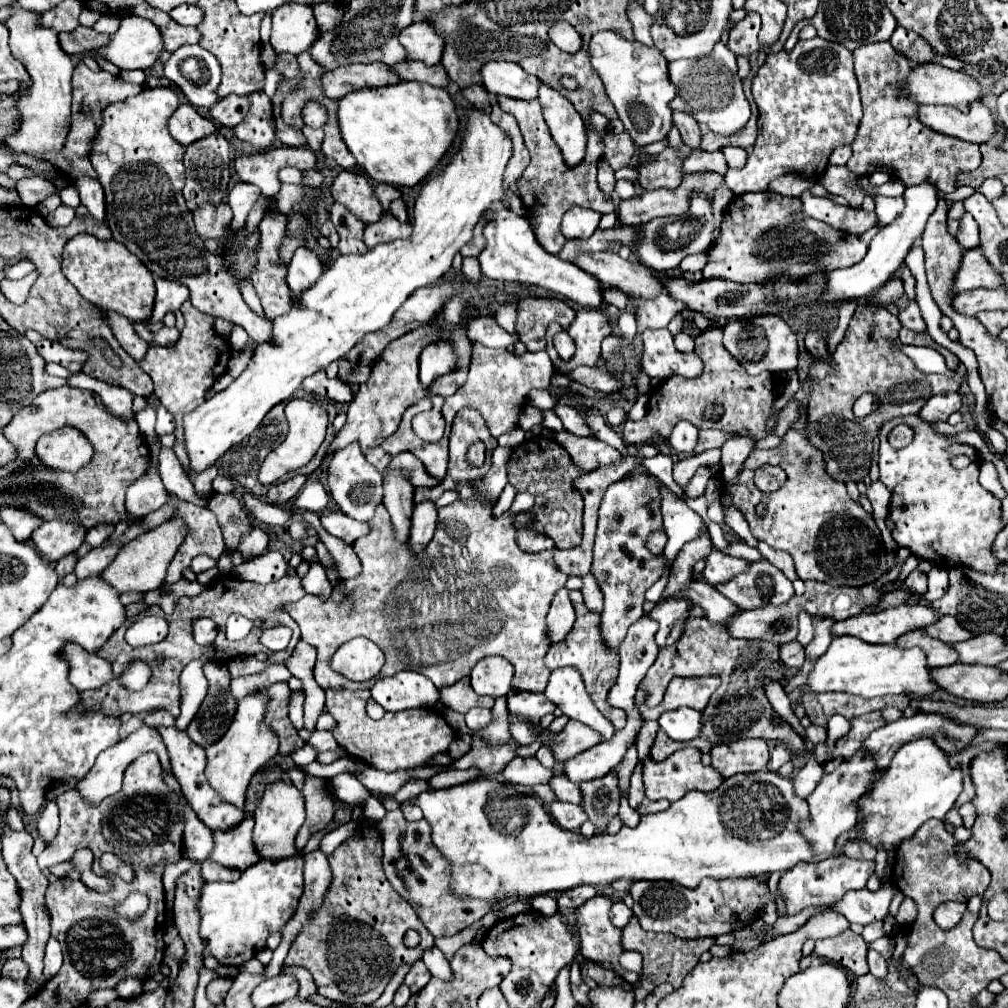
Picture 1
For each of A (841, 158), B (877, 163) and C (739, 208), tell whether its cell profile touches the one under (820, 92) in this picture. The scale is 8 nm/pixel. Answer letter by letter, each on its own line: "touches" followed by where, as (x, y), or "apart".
A: touches (833, 150)
B: touches (859, 96)
C: touches (752, 192)

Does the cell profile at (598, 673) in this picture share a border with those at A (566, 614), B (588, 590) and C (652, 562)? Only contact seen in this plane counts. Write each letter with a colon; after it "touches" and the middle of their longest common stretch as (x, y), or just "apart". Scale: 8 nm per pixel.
A: touches (574, 620)
B: touches (586, 606)
C: touches (601, 636)

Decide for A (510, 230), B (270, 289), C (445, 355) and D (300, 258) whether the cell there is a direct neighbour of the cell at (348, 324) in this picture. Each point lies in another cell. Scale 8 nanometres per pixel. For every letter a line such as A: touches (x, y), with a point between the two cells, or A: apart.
A: touches (492, 204)
B: touches (283, 315)
C: apart
D: touches (313, 283)

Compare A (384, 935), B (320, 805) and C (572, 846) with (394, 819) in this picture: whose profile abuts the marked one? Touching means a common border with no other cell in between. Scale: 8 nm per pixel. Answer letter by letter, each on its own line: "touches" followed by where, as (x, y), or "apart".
A: touches (394, 887)
B: apart
C: touches (451, 869)

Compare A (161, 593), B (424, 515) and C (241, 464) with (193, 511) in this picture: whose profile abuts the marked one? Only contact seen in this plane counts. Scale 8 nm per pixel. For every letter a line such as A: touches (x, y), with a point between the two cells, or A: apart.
A: touches (174, 582)
B: apart
C: apart

